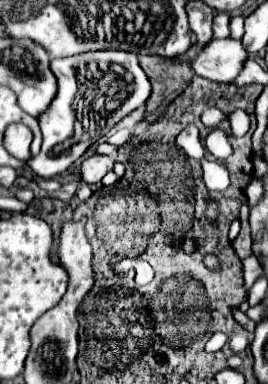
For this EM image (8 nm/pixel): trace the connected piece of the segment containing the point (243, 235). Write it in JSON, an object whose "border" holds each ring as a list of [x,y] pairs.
{"border":[[[244,203],[242,209],[240,209],[242,229],[240,229],[238,237],[232,241],[232,247],[234,247],[234,251],[236,251],[236,255],[240,259],[244,259],[244,257],[248,257],[252,253],[252,237],[250,237],[250,227],[248,227],[248,211],[250,211],[248,203]]]}

